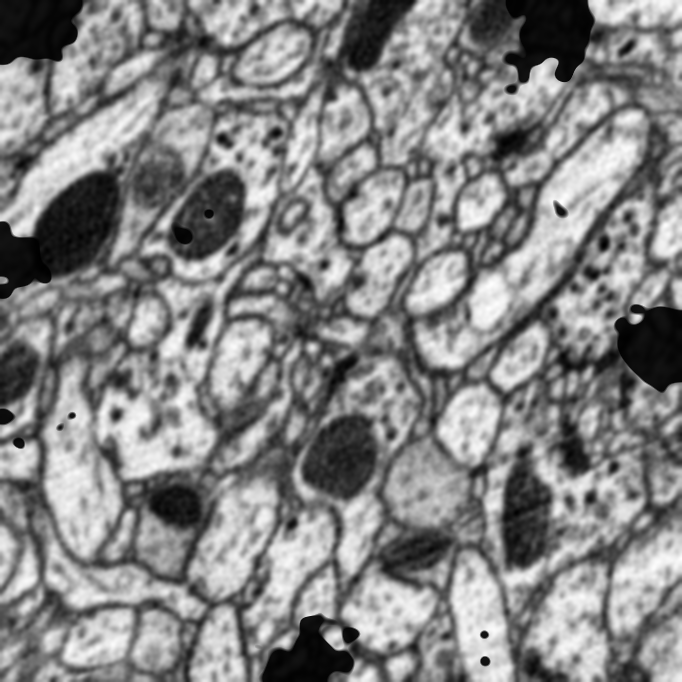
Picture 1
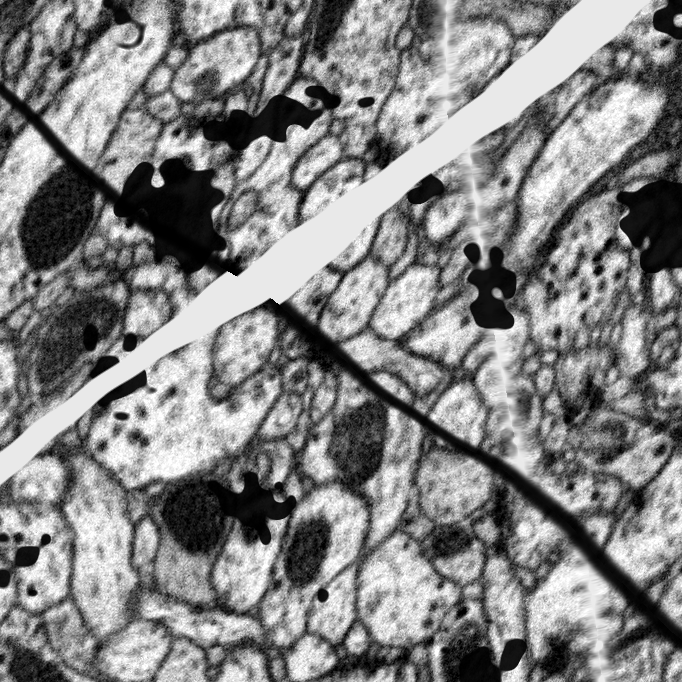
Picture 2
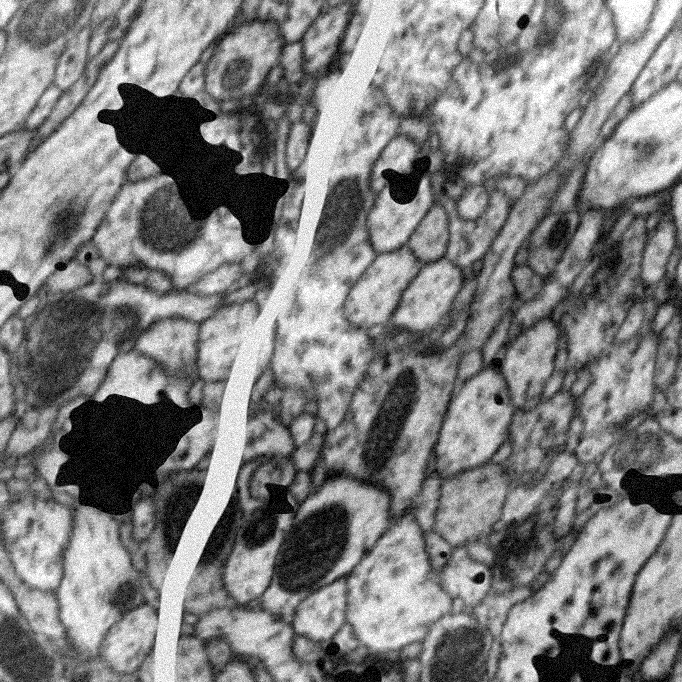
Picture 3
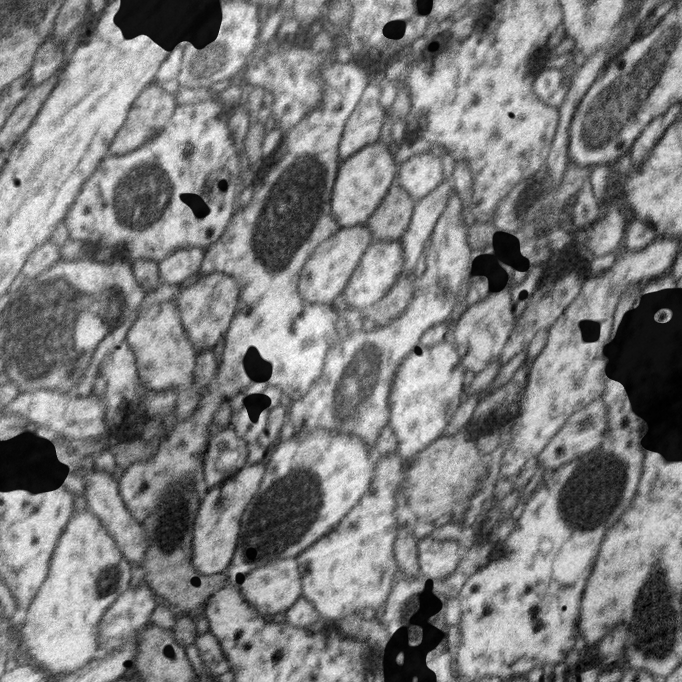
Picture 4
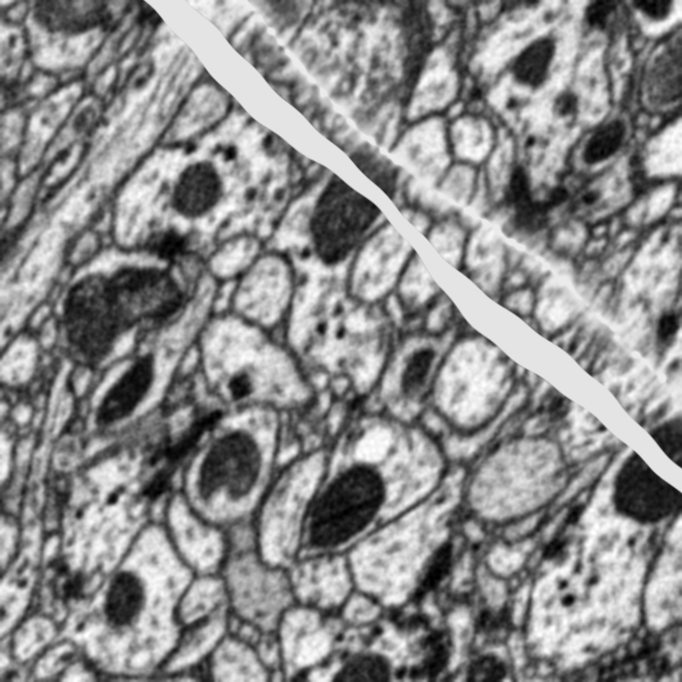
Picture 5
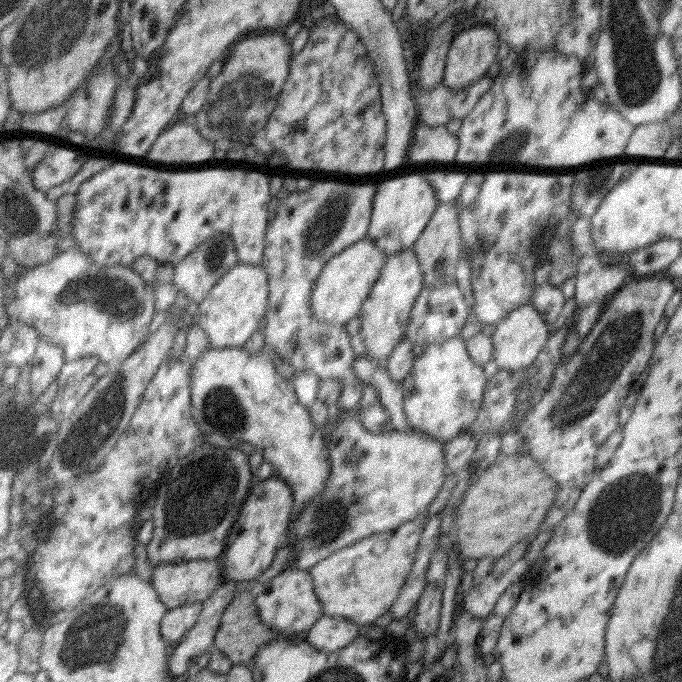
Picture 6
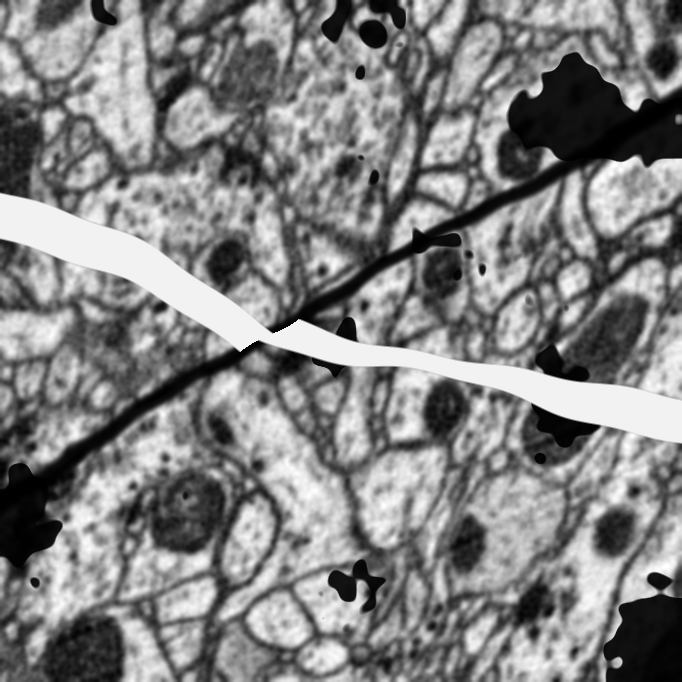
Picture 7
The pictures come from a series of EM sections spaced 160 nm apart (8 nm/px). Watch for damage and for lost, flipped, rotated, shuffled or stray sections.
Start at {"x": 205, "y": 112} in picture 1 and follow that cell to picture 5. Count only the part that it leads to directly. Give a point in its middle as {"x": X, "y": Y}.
{"x": 207, "y": 107}

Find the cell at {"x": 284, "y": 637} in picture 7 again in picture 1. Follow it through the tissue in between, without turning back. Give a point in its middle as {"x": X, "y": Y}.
{"x": 317, "y": 609}

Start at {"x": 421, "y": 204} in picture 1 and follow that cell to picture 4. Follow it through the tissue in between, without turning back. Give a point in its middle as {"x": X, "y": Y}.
{"x": 390, "y": 224}

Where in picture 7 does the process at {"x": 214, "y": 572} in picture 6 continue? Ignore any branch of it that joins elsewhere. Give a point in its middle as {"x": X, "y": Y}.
{"x": 196, "y": 600}

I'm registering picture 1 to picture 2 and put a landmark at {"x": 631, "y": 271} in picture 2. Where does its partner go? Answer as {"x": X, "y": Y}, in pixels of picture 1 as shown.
{"x": 653, "y": 288}

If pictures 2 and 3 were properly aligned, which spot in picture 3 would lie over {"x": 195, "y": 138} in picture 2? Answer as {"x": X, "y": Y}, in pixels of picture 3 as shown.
{"x": 229, "y": 133}

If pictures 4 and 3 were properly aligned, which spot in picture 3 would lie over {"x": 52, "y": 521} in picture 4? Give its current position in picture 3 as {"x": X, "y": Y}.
{"x": 73, "y": 539}

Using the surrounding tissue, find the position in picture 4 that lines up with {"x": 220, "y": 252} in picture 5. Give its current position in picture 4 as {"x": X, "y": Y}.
{"x": 163, "y": 257}

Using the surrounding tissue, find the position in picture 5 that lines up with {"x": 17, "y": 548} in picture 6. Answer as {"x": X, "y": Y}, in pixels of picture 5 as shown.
{"x": 48, "y": 528}

